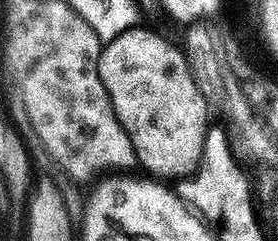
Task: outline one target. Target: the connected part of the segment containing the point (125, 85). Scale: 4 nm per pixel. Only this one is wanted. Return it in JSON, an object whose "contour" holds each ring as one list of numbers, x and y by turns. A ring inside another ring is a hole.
{"contour":[[136,27,106,42,99,50,99,74,109,91,115,114,125,127,129,139,135,147,135,157,140,166,148,169,155,179,178,179,189,177,198,169,205,147,205,135,209,128,207,100,201,95,191,74,191,63,182,48,179,49,167,37,154,33,151,29]]}

